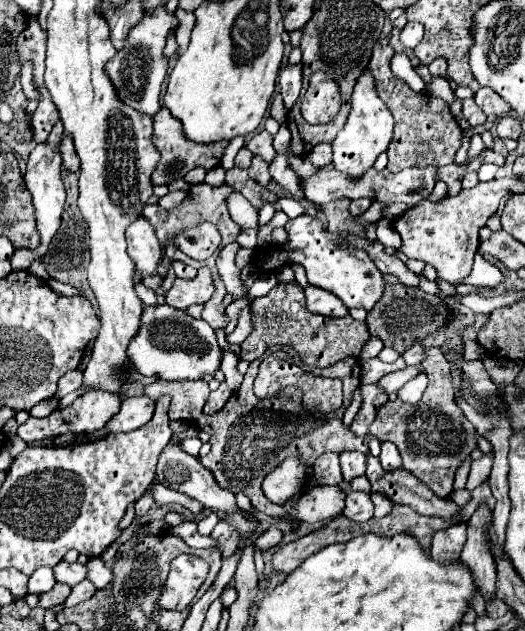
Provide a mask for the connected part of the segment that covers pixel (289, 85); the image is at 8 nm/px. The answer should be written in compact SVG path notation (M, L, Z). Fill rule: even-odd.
M301 64L283 68L281 76L279 76L279 86L281 86L281 96L283 96L285 112L289 112L295 106L297 98L299 98L299 90L301 90Z

